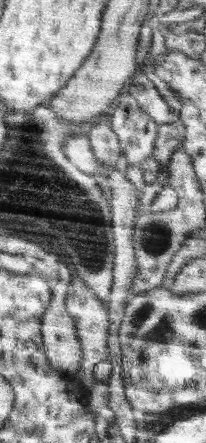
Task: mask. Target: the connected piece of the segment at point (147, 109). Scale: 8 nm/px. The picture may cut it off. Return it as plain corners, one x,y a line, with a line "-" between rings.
142,72
135,75
126,93
131,94
132,98
139,102
140,108
158,125
170,124
180,118
177,113
170,110
152,81

